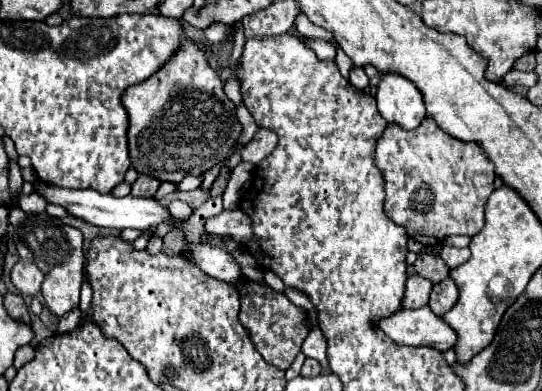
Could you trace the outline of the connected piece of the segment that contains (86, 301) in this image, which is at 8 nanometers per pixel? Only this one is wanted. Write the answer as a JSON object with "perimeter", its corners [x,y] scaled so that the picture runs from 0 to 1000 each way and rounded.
{"perimeter":[[[157,716],[149,734],[148,749],[148,775],[146,785],[151,793],[151,818],[159,818],[162,813],[168,765],[170,765],[170,739],[161,716]]]}

